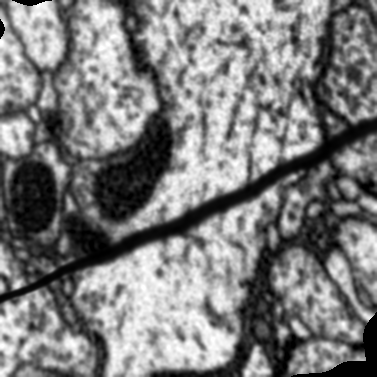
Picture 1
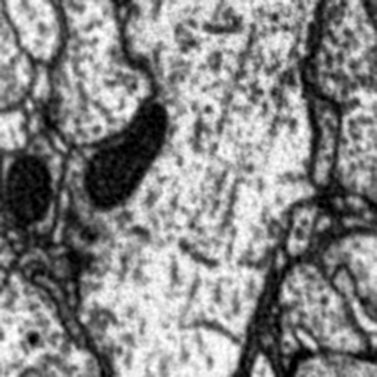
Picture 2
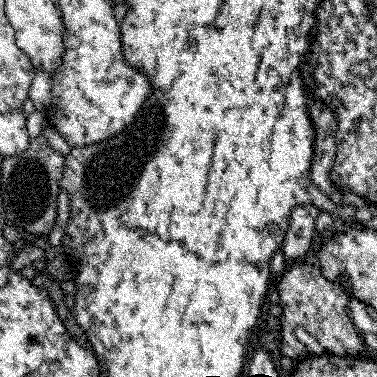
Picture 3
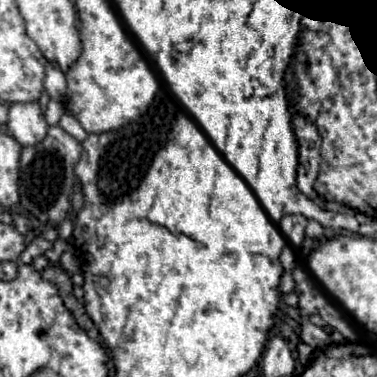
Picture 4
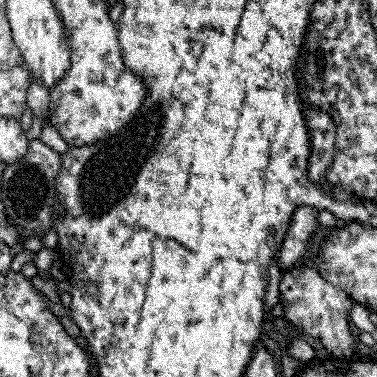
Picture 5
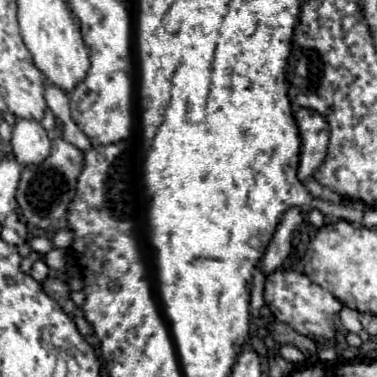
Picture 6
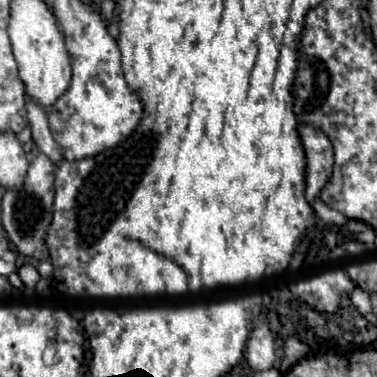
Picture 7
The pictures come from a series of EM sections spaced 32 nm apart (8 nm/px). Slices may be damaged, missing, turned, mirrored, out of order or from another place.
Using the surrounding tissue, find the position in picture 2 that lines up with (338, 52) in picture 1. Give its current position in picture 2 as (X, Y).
(330, 36)

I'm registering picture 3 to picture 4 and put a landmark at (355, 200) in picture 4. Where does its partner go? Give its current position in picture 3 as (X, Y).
(368, 190)

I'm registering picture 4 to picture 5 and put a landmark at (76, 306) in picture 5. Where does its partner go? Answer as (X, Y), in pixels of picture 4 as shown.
(87, 298)

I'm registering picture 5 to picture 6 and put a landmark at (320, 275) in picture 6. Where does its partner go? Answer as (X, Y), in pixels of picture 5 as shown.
(333, 274)

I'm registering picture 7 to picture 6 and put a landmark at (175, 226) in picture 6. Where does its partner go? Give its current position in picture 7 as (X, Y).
(205, 250)

